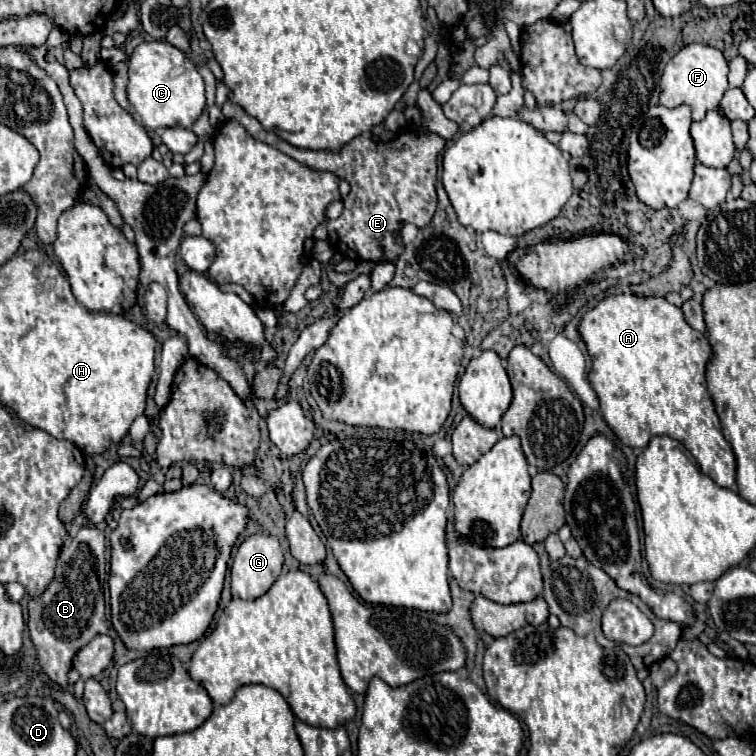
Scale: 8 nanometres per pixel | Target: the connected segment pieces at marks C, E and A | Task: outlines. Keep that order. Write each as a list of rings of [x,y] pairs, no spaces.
[[[142,42],[128,58],[128,102],[140,124],[158,130],[170,126],[190,128],[206,106],[204,80],[184,52],[168,42]]]
[[[230,100],[222,106],[222,114],[228,120],[242,124],[250,136],[278,148],[294,160],[314,170],[326,170],[342,180],[348,180],[352,190],[344,200],[344,212],[340,218],[328,220],[326,226],[330,234],[328,242],[332,244],[334,252],[340,252],[344,258],[380,260],[384,256],[386,260],[396,262],[404,246],[400,238],[402,222],[412,222],[420,228],[430,224],[430,218],[436,210],[436,158],[446,146],[444,139],[435,139],[433,142],[433,134],[421,134],[405,128],[389,142],[364,140],[364,136],[358,136],[338,152],[304,150],[278,138],[272,130],[262,128],[256,118],[248,116],[242,106]]]
[[[620,294],[604,298],[596,308],[588,310],[578,330],[592,358],[588,380],[600,398],[600,412],[620,442],[630,448],[646,448],[654,436],[676,438],[686,446],[686,450],[690,450],[706,476],[710,476],[718,486],[734,490],[736,456],[722,434],[722,424],[706,386],[706,366],[714,352],[710,350],[712,346],[708,338],[686,322],[682,310],[664,298]]]

